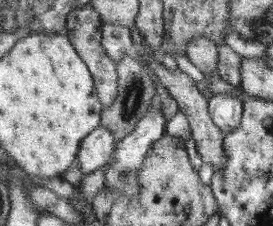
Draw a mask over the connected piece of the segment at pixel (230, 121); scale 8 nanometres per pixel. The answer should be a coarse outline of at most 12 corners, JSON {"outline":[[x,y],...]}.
{"outline":[[216,93],[208,113],[225,134],[238,129],[244,101]]}

